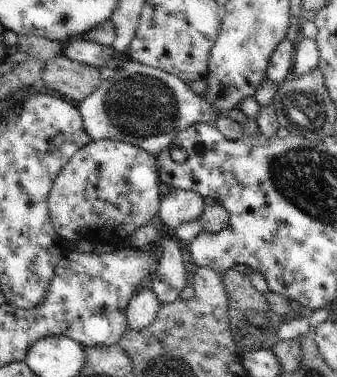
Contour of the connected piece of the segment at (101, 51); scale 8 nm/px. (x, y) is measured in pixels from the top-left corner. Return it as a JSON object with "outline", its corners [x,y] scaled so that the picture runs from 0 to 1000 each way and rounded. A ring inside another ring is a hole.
{"outline":[[[234,98],[234,106],[217,106],[199,127],[187,127],[187,146],[237,170],[282,175],[297,186],[335,156],[338,135],[332,125]]]}

